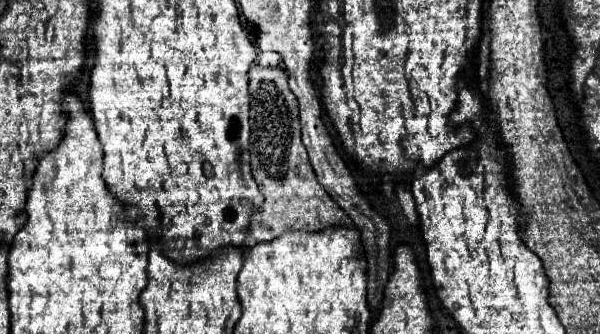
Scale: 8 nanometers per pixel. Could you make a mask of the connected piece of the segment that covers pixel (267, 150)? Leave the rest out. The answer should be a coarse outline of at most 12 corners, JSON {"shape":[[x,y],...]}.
{"shape":[[281,67],[249,69],[249,237],[353,225],[301,143]]}

